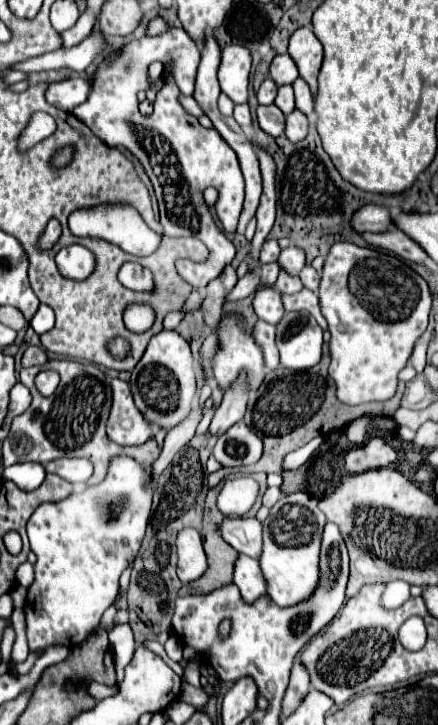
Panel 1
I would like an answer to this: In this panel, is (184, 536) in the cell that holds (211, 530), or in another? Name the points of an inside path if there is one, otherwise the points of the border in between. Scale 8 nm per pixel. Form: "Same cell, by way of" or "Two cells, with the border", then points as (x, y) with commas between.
Two cells, with the border (182, 584), (196, 582), (197, 579), (200, 579), (205, 574), (205, 571), (208, 571), (207, 554), (205, 553), (203, 547), (202, 537), (199, 529)

